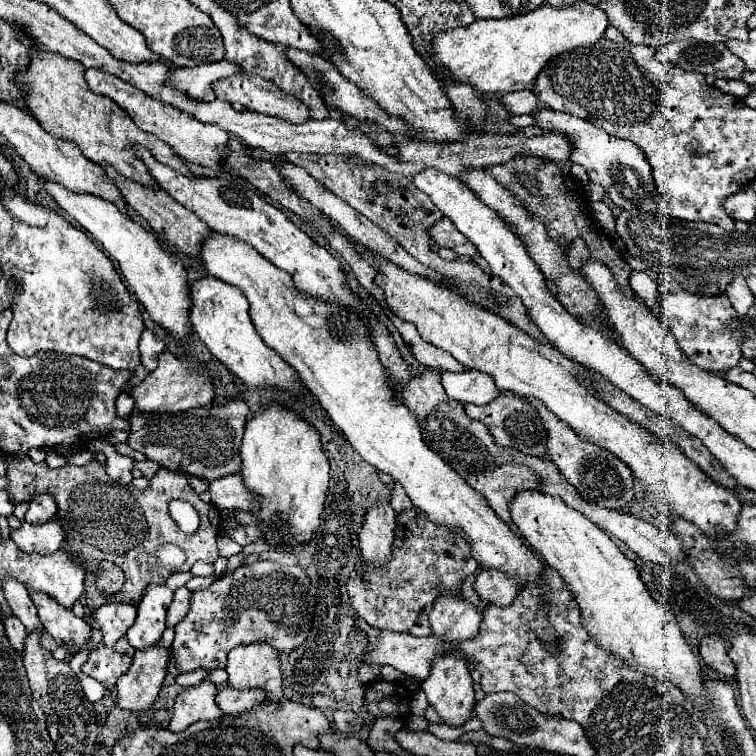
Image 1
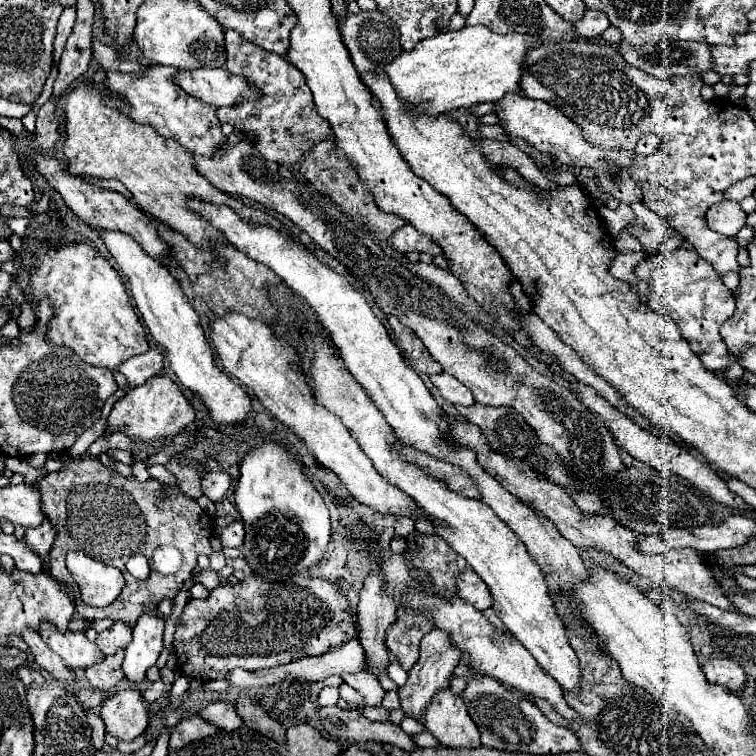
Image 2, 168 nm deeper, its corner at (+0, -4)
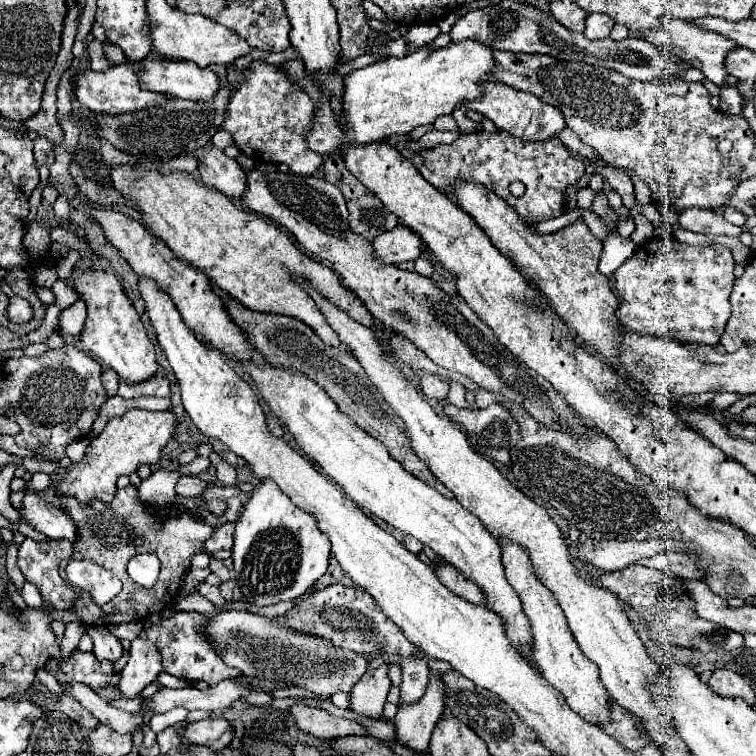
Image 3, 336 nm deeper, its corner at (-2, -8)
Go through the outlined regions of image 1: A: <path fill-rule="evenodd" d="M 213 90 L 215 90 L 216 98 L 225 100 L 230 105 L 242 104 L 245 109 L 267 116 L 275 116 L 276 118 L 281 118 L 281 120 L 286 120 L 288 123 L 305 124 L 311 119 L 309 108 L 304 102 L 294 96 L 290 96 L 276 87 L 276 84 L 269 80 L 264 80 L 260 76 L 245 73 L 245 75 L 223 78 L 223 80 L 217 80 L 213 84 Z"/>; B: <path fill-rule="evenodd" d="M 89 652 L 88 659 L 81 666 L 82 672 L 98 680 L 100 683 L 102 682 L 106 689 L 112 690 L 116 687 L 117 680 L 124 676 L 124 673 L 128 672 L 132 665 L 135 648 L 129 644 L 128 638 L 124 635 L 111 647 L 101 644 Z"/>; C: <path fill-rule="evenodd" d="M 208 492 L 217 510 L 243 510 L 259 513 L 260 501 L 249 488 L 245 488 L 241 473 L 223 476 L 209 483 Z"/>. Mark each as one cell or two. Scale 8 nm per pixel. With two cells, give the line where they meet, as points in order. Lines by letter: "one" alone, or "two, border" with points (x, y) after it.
A: one
B: one
C: one

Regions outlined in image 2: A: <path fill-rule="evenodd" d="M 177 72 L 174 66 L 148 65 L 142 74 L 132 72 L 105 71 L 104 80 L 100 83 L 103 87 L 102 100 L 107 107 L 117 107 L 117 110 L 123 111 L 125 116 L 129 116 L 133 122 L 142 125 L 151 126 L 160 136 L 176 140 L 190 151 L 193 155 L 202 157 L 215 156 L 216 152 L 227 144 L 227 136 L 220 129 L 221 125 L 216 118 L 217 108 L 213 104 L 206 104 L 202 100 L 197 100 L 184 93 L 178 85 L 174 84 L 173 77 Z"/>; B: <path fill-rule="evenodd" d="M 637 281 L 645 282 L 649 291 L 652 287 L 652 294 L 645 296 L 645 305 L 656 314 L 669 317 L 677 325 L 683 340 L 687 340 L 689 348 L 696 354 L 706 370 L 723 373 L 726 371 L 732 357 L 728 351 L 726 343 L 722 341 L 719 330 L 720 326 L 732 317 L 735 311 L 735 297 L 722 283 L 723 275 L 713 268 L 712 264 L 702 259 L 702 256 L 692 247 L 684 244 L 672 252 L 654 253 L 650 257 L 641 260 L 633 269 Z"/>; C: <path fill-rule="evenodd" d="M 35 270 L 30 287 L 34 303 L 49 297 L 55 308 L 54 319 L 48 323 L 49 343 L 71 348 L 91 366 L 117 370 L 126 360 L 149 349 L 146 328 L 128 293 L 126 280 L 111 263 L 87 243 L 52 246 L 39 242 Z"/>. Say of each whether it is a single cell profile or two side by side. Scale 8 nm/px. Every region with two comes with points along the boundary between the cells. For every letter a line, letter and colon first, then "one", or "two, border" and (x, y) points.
A: one
B: one
C: one

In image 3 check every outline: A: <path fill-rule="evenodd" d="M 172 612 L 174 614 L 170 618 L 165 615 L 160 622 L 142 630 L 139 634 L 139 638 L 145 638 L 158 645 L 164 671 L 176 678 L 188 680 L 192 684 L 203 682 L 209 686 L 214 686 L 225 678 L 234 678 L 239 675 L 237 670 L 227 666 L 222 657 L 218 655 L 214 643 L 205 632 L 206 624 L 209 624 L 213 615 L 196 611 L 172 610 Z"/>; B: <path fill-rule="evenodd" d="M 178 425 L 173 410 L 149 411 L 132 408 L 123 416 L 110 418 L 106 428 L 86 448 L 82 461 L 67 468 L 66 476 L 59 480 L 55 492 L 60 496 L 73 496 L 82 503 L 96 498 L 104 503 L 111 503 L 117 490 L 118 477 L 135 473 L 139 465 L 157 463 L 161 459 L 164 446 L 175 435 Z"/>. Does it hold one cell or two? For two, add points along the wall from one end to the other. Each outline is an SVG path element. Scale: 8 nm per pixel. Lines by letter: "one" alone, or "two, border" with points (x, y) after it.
A: one
B: one

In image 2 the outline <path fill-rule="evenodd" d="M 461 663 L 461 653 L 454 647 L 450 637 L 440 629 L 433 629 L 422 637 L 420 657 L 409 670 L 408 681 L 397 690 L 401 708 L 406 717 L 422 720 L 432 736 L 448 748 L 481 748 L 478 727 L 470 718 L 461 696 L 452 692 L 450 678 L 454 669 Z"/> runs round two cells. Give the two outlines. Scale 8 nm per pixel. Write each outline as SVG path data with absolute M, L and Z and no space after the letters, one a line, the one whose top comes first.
M433 629L422 637L419 660L409 670L406 684L397 690L400 704L402 705L401 708L404 710L406 717L412 717L418 721L422 720L422 716L425 716L435 694L449 687L450 678L452 678L454 669L459 663L461 663L461 653L454 647L446 632L442 632L440 629Z
M447 687L432 698L424 726L444 747L481 748L478 727L470 718L461 696Z

